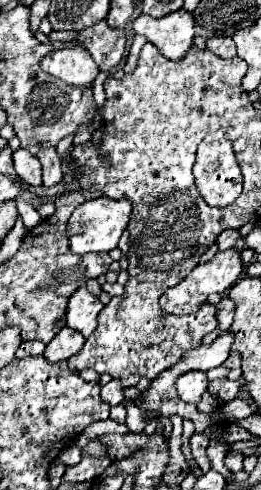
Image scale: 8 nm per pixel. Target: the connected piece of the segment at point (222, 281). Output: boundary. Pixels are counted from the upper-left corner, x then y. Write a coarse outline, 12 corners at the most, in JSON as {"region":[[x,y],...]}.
{"region":[[236,249],[218,251],[166,289],[162,311],[188,315],[242,273]]}

